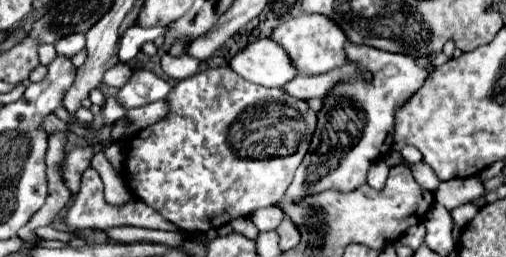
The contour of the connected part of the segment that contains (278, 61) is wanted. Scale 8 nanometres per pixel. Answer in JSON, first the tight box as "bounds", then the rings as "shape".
{"bounds":[228,39,296,87],"shape":[[[268,39],[248,43],[230,59],[228,65],[240,77],[264,87],[282,87],[296,77],[284,49]]]}

